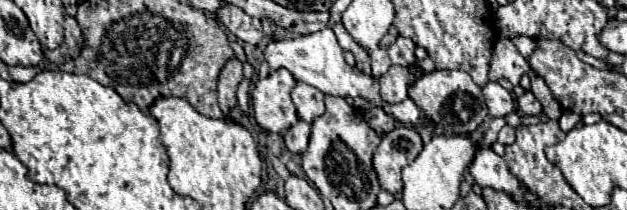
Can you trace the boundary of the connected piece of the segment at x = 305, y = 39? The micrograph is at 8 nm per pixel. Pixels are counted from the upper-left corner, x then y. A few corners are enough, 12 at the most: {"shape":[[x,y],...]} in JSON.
{"shape":[[330,27],[266,45],[326,95],[364,97],[404,125],[430,123],[414,101],[386,105],[378,81],[344,61]]}

